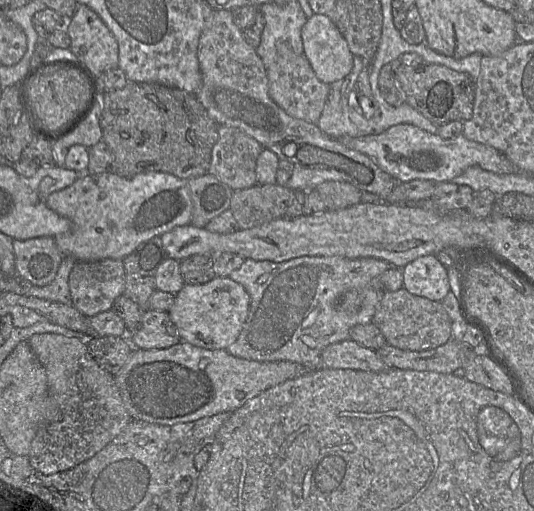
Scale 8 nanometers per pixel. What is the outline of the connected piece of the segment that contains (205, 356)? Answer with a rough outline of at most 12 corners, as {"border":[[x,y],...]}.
{"border":[[180,341],[133,349],[115,380],[132,420],[233,412],[308,371]]}

